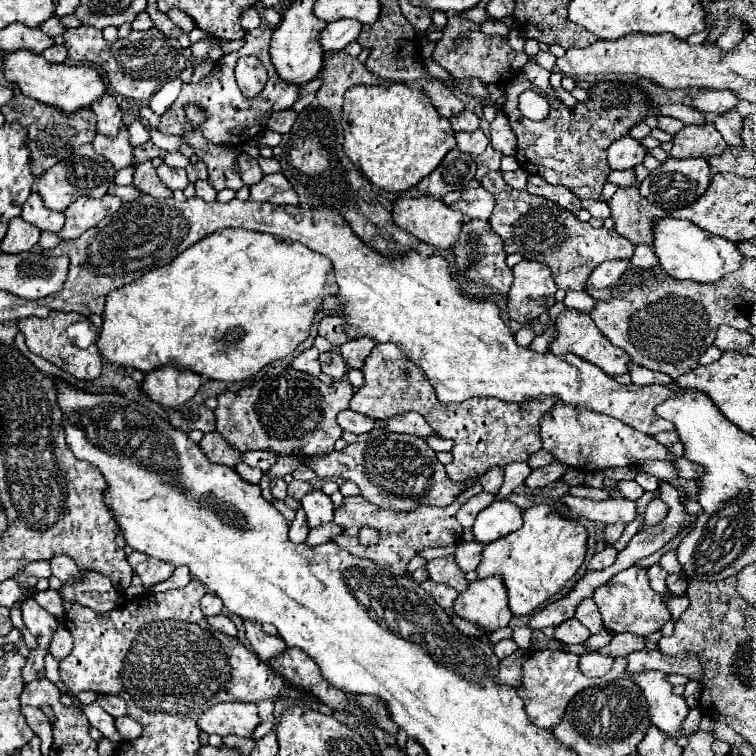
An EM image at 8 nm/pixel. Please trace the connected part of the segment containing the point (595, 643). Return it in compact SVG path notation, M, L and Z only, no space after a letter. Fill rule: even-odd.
M602 629L600 633L590 635L590 639L586 639L586 641L584 641L584 647L586 647L588 651L598 651L600 647L608 645L608 643L610 643L610 639L612 639L612 633L610 633L610 631L606 631L606 629Z

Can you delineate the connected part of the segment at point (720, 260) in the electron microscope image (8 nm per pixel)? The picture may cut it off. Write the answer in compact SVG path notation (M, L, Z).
M666 215L652 223L652 233L654 233L652 249L660 261L660 267L664 269L666 275L674 279L690 279L696 283L716 283L718 279L724 277L724 273L736 271L742 263L742 255L736 249L736 243L708 233L696 227L692 221L682 221Z

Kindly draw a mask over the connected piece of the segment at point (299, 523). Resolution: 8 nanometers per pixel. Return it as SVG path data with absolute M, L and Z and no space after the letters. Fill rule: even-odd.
M298 509L296 511L296 519L292 521L290 525L290 541L292 543L304 543L306 537L308 537L308 523L306 523L306 515L304 515L304 509Z

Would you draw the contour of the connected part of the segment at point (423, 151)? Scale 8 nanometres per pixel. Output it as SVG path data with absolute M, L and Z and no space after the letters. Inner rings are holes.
M404 83L358 85L344 95L344 149L364 177L392 193L412 189L456 147L450 121L438 113L426 93Z

